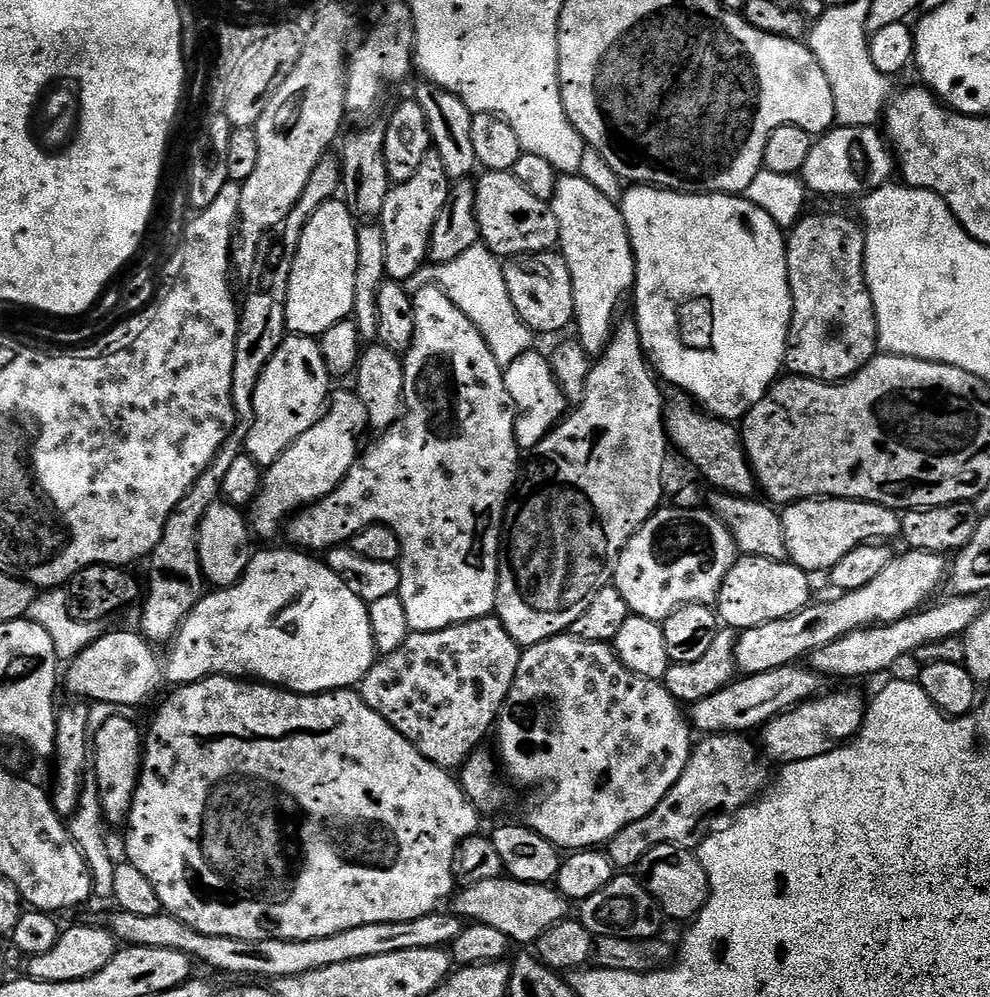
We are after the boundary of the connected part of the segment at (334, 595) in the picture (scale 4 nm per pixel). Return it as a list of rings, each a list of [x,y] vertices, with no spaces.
[[[272,548],[269,552],[257,551],[252,559],[248,561],[246,570],[240,581],[231,584],[229,588],[221,588],[219,590],[209,591],[194,606],[194,610],[186,618],[186,622],[178,630],[178,634],[172,639],[172,643],[167,645],[166,652],[168,657],[165,658],[164,664],[160,661],[160,656],[155,647],[149,644],[139,631],[132,632],[108,632],[105,631],[95,640],[90,647],[81,652],[75,653],[72,665],[68,668],[68,688],[72,691],[71,695],[76,698],[83,698],[88,702],[98,703],[114,703],[123,707],[125,710],[132,710],[135,704],[140,704],[143,700],[148,700],[160,688],[164,676],[172,683],[172,686],[183,686],[193,684],[199,680],[205,680],[208,676],[231,676],[233,678],[251,678],[256,682],[271,684],[277,688],[285,689],[289,692],[298,692],[305,696],[315,696],[317,692],[334,692],[337,690],[352,690],[360,683],[363,678],[371,670],[373,664],[378,659],[378,653],[374,646],[374,634],[370,630],[370,614],[368,613],[368,605],[362,598],[358,598],[358,594],[354,594],[354,590],[350,590],[350,586],[346,586],[346,582],[342,582],[342,578],[338,578],[338,574],[334,574],[334,570],[330,570],[327,563],[323,559],[317,558],[312,554],[305,554],[300,550],[289,550],[284,548]]]

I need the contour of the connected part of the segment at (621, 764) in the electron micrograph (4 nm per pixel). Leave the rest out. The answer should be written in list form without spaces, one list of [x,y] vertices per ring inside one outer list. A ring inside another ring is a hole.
[[[561,634],[537,644],[527,645],[520,653],[518,674],[510,686],[510,694],[500,711],[500,719],[494,725],[494,740],[496,736],[496,744],[500,747],[498,760],[503,771],[505,768],[509,778],[517,780],[522,787],[537,788],[536,797],[528,808],[527,827],[542,834],[542,838],[546,838],[561,850],[596,850],[607,845],[608,841],[618,834],[618,830],[630,826],[630,822],[638,822],[638,818],[646,818],[646,814],[650,814],[654,806],[658,806],[658,802],[666,798],[674,782],[682,778],[682,770],[686,770],[686,762],[692,757],[694,732],[685,713],[683,716],[680,711],[682,711],[681,705],[665,690],[661,681],[651,680],[630,671],[620,661],[620,655],[616,653],[611,643],[590,642],[571,634]]]

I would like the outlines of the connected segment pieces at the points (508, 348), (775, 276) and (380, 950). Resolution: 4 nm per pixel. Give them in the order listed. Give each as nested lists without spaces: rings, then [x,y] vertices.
[[[484,243],[470,246],[470,250],[466,250],[466,254],[458,254],[454,262],[432,264],[427,272],[427,279],[443,290],[450,302],[454,302],[454,306],[458,306],[458,310],[462,310],[462,314],[466,314],[466,318],[478,326],[482,338],[486,338],[486,346],[490,346],[501,366],[507,366],[514,362],[514,358],[522,358],[522,354],[533,351],[534,333],[522,322],[510,298],[510,290],[506,290],[501,261]]]
[[[632,186],[629,189],[624,200],[622,199],[622,211],[628,227],[628,237],[632,240],[632,255],[636,258],[634,319],[640,331],[644,354],[648,357],[655,375],[665,385],[672,384],[668,386],[688,393],[704,411],[712,413],[720,420],[743,421],[744,415],[776,383],[785,367],[784,355],[788,349],[788,331],[792,321],[792,291],[788,281],[788,246],[785,229],[776,225],[774,219],[770,218],[765,210],[760,210],[758,206],[740,194],[693,194],[673,192],[655,186]]]
[[[437,910],[422,918],[414,918],[410,922],[370,922],[370,926],[354,926],[354,930],[342,930],[338,934],[330,934],[326,938],[310,938],[309,940],[235,940],[202,934],[178,918],[167,914],[126,914],[113,911],[113,916],[106,921],[117,941],[128,946],[154,946],[162,950],[178,950],[192,957],[193,961],[209,964],[220,972],[237,972],[240,976],[297,976],[310,970],[322,970],[326,966],[338,966],[338,962],[354,962],[358,958],[378,958],[382,954],[398,954],[398,950],[426,950],[427,948],[447,949],[462,934],[466,922],[451,910]]]

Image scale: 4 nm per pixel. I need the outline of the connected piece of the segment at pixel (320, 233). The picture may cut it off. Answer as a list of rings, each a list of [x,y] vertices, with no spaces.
[[[343,199],[327,200],[304,227],[296,257],[291,260],[292,269],[286,281],[288,293],[282,296],[284,322],[289,333],[297,336],[319,338],[334,322],[342,322],[352,316],[354,306],[354,274],[358,270],[358,221]]]

